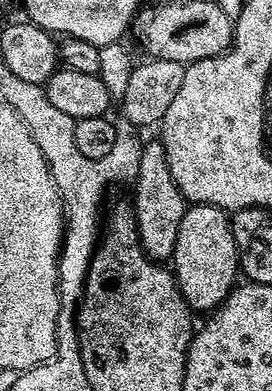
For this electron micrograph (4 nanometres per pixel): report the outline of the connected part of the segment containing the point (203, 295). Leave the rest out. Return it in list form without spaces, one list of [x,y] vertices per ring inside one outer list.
[[[209,204],[185,207],[182,226],[178,226],[178,242],[174,242],[170,271],[189,309],[196,311],[197,308],[208,314],[220,307],[238,280],[234,234],[225,209]]]

